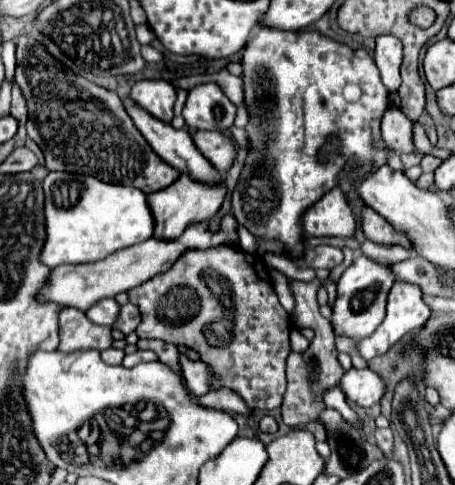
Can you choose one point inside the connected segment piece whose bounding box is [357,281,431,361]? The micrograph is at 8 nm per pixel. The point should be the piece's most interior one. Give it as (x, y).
(406, 310)

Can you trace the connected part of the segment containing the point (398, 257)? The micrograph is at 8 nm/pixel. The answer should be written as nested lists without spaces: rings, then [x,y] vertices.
[[[366,240],[361,245],[361,251],[366,257],[385,265],[391,265],[411,257],[411,253],[401,246],[387,248],[385,246],[377,245],[369,240]]]

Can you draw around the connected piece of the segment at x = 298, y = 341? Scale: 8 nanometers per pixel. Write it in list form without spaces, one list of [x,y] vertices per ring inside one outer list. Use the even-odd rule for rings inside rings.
[[[293,329],[291,331],[291,349],[297,353],[303,353],[307,347],[309,347],[309,341],[297,329]]]

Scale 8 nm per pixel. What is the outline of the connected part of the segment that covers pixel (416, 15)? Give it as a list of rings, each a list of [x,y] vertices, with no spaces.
[[[421,7],[421,11],[413,11],[413,23],[417,23],[419,27],[429,27],[433,23],[433,11],[425,11]]]

